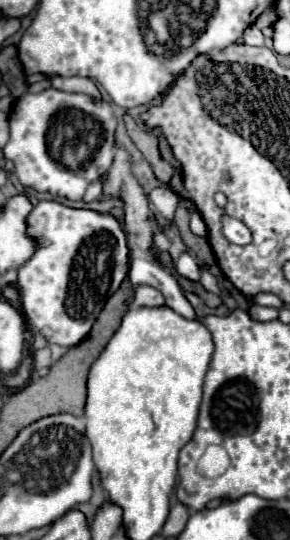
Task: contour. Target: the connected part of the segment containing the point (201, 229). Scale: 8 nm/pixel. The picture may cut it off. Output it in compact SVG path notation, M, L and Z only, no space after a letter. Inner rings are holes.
M197 209L191 213L189 227L191 227L191 233L195 233L195 235L201 235L201 237L205 237L205 235L209 233L209 227L207 227L207 223L205 223L205 219L201 217L201 213L199 213Z

